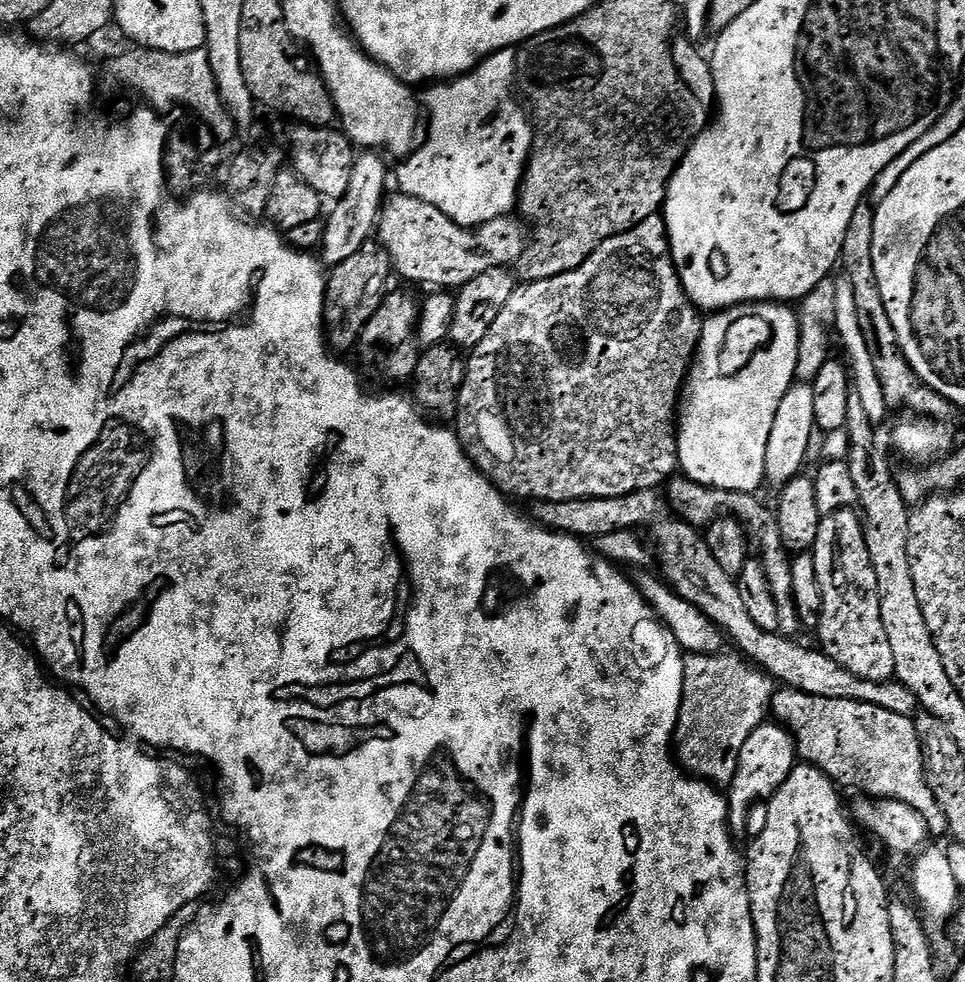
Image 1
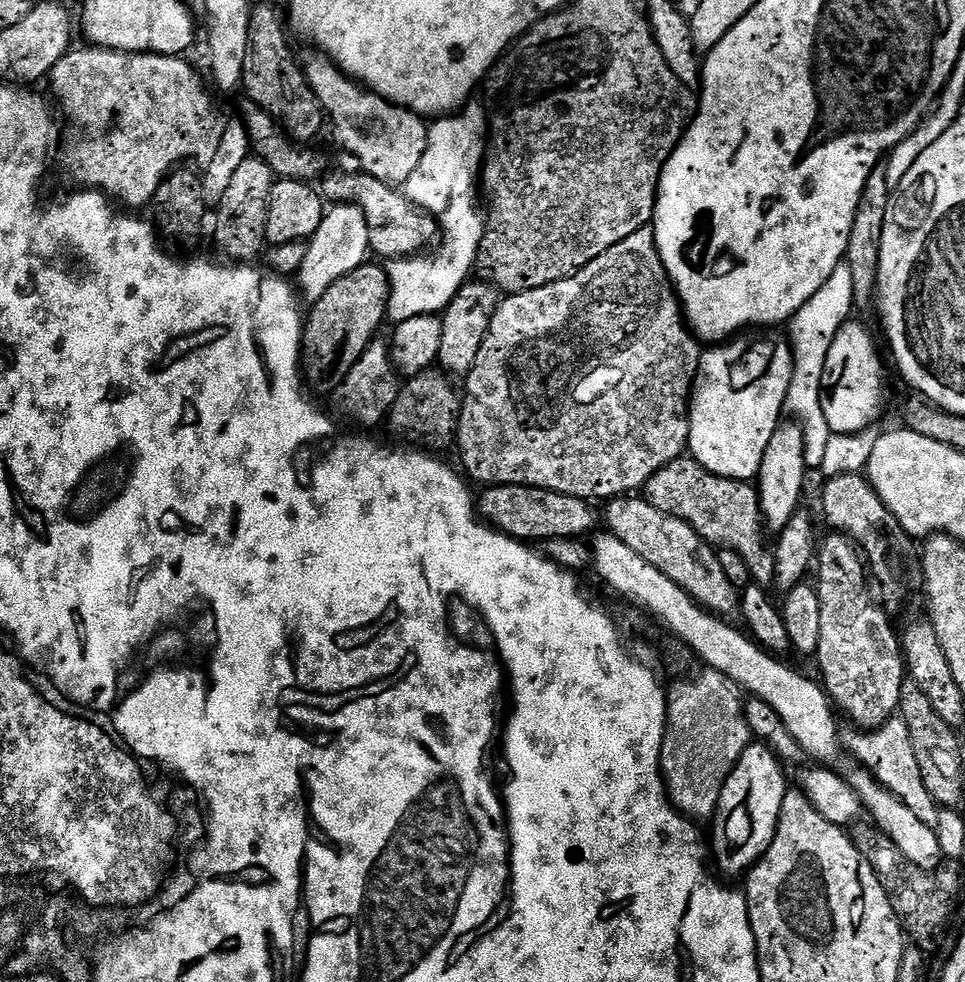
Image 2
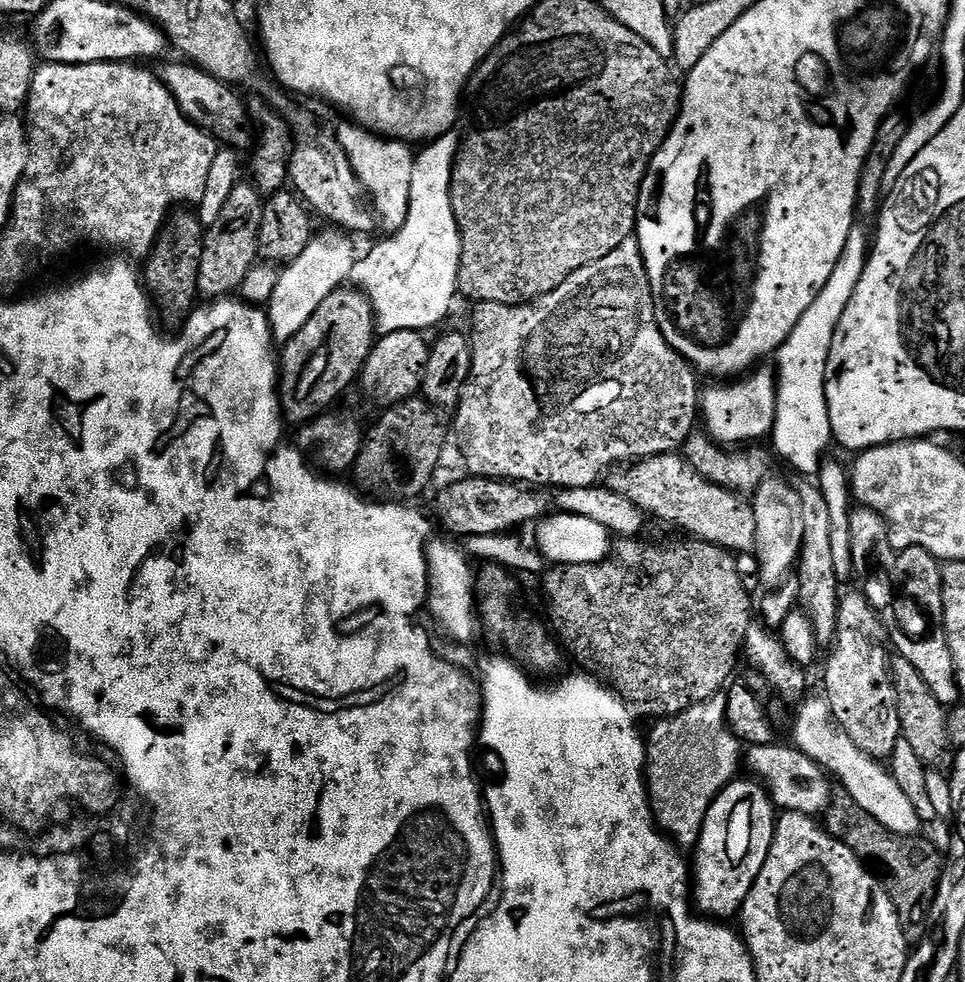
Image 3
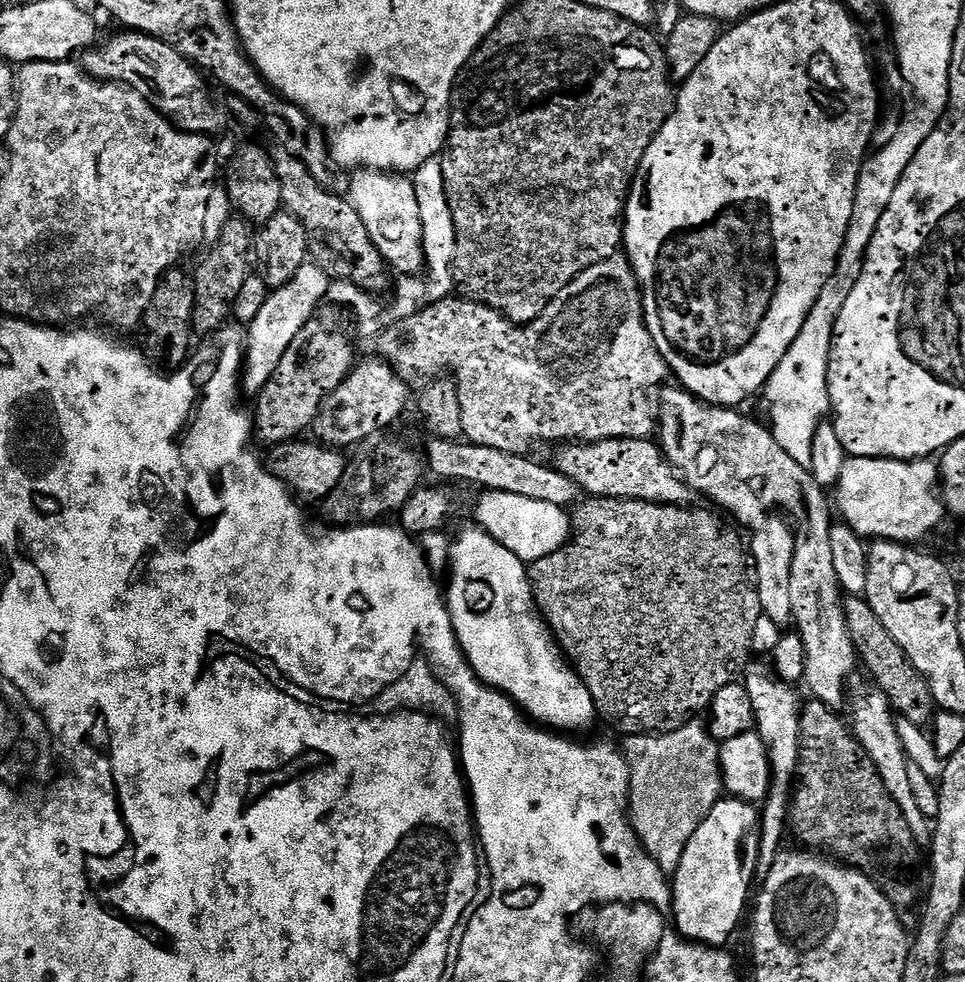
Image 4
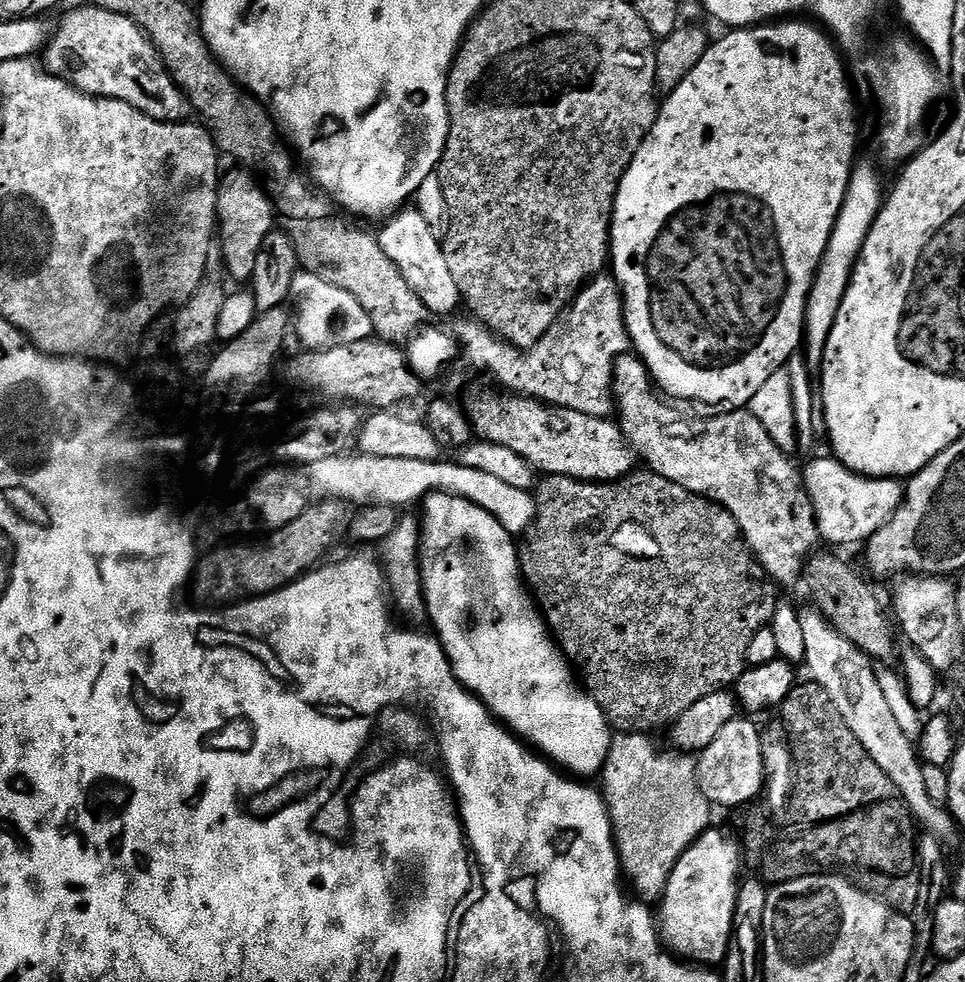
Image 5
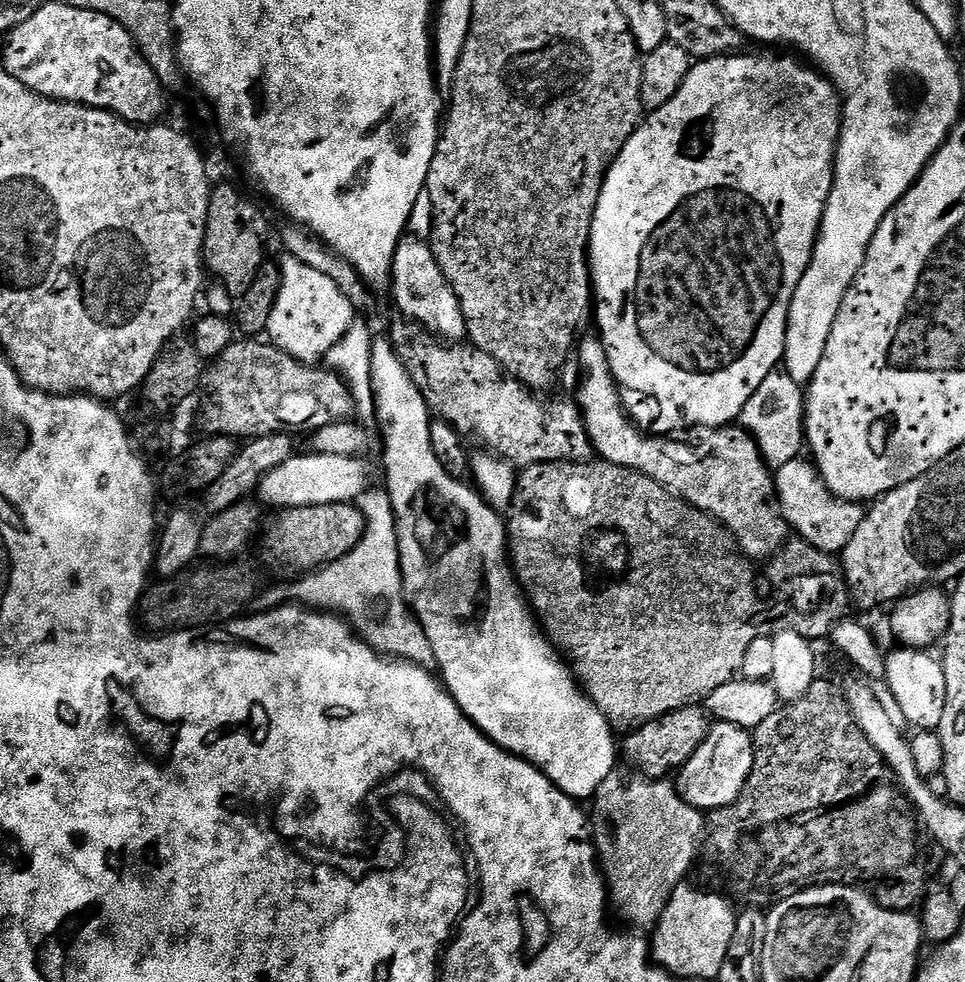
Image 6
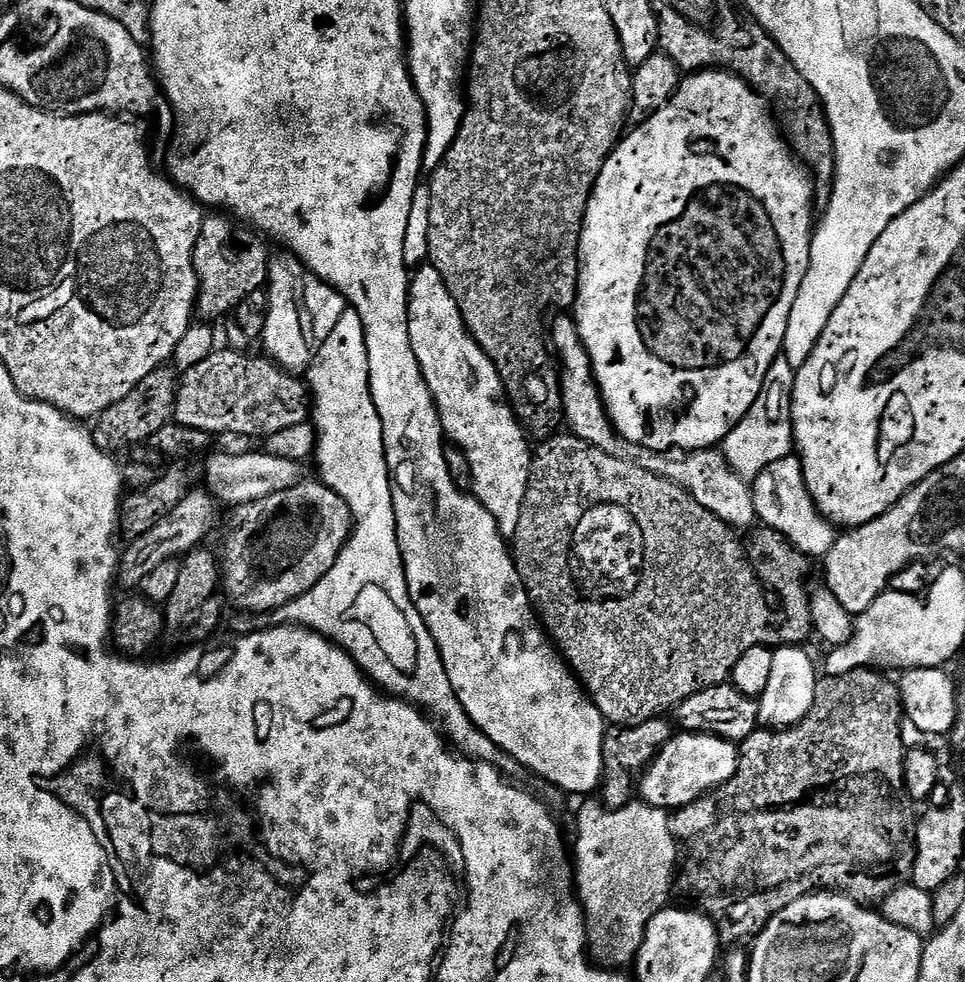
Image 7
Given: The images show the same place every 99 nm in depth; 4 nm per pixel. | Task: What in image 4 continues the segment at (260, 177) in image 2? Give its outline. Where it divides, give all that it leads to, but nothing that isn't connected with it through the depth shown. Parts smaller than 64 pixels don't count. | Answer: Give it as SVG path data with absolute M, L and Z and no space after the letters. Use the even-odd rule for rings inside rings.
M243 218L226 222L222 238L207 249L204 261L194 271L194 306L192 327L197 333L211 334L233 319L234 302L250 274L250 257L254 252L254 228Z

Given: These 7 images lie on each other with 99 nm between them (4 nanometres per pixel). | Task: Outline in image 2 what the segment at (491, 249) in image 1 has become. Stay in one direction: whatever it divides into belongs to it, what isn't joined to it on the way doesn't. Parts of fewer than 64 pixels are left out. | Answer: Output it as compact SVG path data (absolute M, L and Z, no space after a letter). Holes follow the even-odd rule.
M336 172L333 176L325 175L319 181L319 191L325 201L333 205L355 204L362 210L368 227L368 247L375 255L377 252L378 255L385 256L385 261L403 260L423 253L427 249L424 247L435 236L437 239L437 217L430 216L415 204L411 204L403 191L397 190L393 185L383 184L382 181L367 174L359 175L355 176L352 172Z

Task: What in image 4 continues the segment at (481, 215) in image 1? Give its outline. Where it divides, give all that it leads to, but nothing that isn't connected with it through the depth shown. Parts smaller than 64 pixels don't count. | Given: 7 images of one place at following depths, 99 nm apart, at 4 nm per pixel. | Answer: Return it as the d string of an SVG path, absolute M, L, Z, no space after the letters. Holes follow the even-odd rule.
M439 159L428 160L420 168L418 191L420 193L420 217L424 231L424 259L429 284L424 285L420 278L401 279L400 297L393 302L392 308L388 308L384 312L383 306L375 300L377 297L364 291L358 285L346 280L329 283L327 299L341 304L344 308L352 307L353 314L368 328L381 327L380 329L383 329L385 325L391 326L398 320L406 320L409 316L419 312L429 301L441 300L443 296L449 295L453 291L452 259L456 253L456 231L448 209L448 199L444 193L444 170Z

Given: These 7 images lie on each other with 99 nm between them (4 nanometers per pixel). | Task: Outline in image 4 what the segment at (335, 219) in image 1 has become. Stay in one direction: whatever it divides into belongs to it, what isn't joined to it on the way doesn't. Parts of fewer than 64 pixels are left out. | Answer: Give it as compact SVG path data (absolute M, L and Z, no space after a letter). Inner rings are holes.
M314 262L306 263L298 274L286 286L269 291L266 306L262 306L258 318L247 325L246 347L244 350L244 367L242 369L242 388L245 393L258 394L270 382L274 370L278 370L278 362L282 362L282 354L290 347L290 342L298 338L298 330L306 326L308 321L317 315L316 307L325 303L330 279Z

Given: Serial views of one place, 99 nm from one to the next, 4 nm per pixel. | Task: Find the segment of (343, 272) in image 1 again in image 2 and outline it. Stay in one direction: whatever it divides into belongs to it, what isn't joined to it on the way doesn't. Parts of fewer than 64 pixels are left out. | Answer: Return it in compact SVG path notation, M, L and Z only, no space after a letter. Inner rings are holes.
M365 262L350 274L338 278L322 298L314 301L309 312L307 309L302 324L300 358L303 379L313 393L335 393L346 374L354 370L354 362L362 358L366 346L377 339L379 332L376 331L386 324L392 286L388 282L387 271L372 263Z

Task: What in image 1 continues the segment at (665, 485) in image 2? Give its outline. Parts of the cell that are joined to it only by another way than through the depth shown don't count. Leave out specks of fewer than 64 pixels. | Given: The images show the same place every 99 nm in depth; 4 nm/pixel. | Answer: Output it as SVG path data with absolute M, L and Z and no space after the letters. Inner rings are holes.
M676 474L667 481L666 484L666 499L671 506L671 509L679 516L679 519L685 520L688 524L693 524L694 527L701 530L707 529L708 525L712 524L719 516L734 516L741 520L746 525L750 540L753 545L760 547L758 559L764 563L766 576L770 578L770 590L774 594L774 602L778 605L778 629L783 635L792 638L797 635L796 631L801 631L802 625L800 622L800 614L796 609L794 600L794 574L792 573L793 557L786 551L782 542L782 530L778 530L778 522L776 521L775 511L771 507L768 508L760 501L759 495L751 492L727 492L721 488L711 488L710 486L702 486L698 482L688 479L683 474Z

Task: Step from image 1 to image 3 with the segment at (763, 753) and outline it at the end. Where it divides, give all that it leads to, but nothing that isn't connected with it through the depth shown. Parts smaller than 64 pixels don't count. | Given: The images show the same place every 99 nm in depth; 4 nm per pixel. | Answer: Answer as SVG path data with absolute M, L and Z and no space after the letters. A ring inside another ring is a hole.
M737 778L720 791L718 798L706 814L700 841L696 843L694 849L694 855L696 855L696 864L694 860L694 904L708 918L728 918L724 916L732 916L735 912L737 915L743 909L744 899L750 894L750 890L770 854L770 846L776 833L778 812L772 803L771 796L768 795L767 788L755 779L747 779Z

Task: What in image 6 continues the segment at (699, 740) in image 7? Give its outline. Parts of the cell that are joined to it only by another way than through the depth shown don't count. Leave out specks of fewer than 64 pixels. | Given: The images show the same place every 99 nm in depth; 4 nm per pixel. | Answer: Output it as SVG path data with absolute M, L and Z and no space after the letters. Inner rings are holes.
M716 722L709 727L702 746L698 746L692 757L678 769L674 787L690 806L701 810L725 808L742 794L753 766L754 750L751 735L738 726Z

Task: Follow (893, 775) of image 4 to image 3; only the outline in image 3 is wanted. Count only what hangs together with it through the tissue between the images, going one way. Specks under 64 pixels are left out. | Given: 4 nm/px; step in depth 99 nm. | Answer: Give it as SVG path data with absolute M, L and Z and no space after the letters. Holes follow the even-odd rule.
M845 591L840 598L840 613L836 623L836 637L824 674L825 699L831 707L832 716L844 733L860 750L879 760L889 759L901 737L901 718L898 714L897 691L894 690L890 669L890 656L880 646L886 633L883 621L872 609L872 604L860 592Z

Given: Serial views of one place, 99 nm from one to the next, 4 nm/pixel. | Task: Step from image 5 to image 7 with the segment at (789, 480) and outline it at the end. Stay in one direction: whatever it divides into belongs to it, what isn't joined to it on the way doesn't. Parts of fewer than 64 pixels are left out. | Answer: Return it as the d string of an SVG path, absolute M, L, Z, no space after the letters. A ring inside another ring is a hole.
M556 314L550 320L550 348L558 361L560 369L560 393L564 403L564 420L569 424L571 435L590 442L590 446L598 446L598 450L606 450L623 460L629 459L630 448L625 441L616 435L611 420L604 410L604 397L596 384L596 376L592 373L590 354L582 342L576 329L576 321L571 315ZM715 447L702 448L698 452L685 452L677 455L665 454L663 452L649 452L647 450L637 451L634 459L638 466L650 470L656 476L664 476L670 482L685 488L688 493L706 510L710 510L722 522L726 522L730 527L737 530L748 530L757 523L756 507L749 481L742 479L728 465L728 460L723 451Z

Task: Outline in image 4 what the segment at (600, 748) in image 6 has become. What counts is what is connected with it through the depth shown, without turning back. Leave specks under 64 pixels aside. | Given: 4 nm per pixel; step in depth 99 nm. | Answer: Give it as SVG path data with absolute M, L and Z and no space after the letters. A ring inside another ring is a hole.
M471 527L452 544L452 577L448 580L448 588L446 584L448 613L464 659L483 684L503 692L529 721L564 734L576 734L572 732L590 727L598 720L596 703L576 669L568 663L552 629L545 624L532 596L528 568L483 528Z

